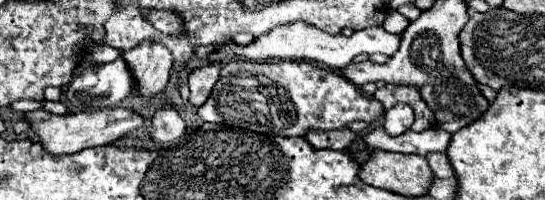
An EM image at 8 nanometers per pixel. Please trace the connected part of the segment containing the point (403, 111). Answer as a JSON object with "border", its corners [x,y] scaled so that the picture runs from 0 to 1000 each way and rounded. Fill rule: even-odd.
{"border":[[[727,515],[716,555],[708,555],[705,645],[719,685],[738,675],[741,655],[749,655],[756,615],[760,615],[760,555],[756,555],[756,535],[749,515]]]}

